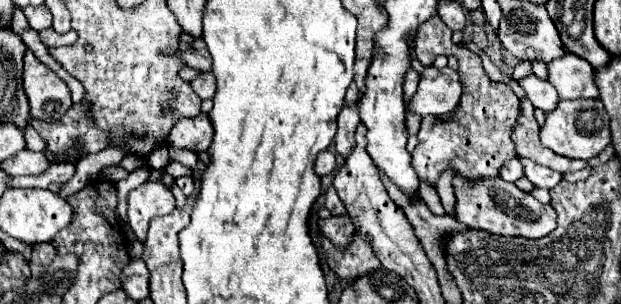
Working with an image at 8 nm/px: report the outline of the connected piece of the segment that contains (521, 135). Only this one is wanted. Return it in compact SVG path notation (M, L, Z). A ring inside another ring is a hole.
M520 98L520 120L516 120L512 130L514 130L512 140L516 144L518 156L530 158L560 174L582 170L586 166L586 162L582 162L582 160L568 160L564 156L556 156L554 152L548 152L548 148L544 148L540 144L540 138L538 138L540 126L534 118L534 106L528 98Z

